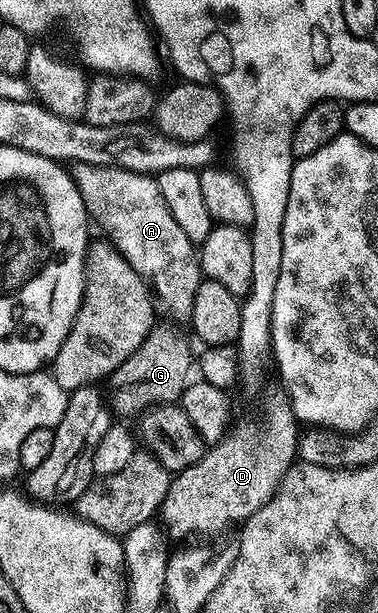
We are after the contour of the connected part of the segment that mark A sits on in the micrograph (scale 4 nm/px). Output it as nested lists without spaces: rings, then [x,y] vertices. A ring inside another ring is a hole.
[[[76,163],[70,169],[72,180],[79,188],[81,198],[87,207],[87,215],[108,232],[110,243],[137,270],[137,274],[147,281],[158,307],[168,316],[168,321],[190,321],[193,314],[193,298],[197,298],[197,286],[201,279],[199,254],[196,245],[185,238],[181,226],[177,226],[173,214],[169,214],[169,206],[165,206],[165,198],[159,189],[159,181],[154,175],[145,172],[130,172],[125,168],[116,168],[109,164]]]

